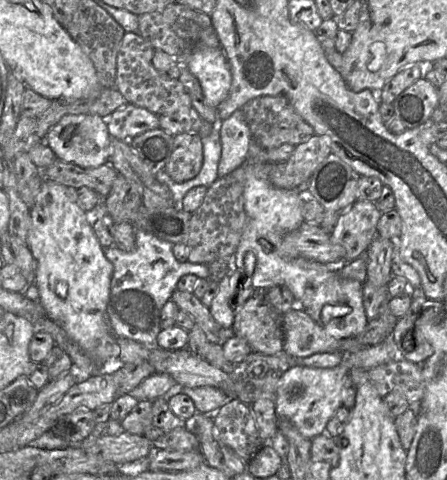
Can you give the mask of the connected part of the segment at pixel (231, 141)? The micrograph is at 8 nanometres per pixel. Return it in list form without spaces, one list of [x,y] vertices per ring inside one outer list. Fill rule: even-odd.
[[[242,109],[236,110],[228,119],[218,124],[222,145],[221,158],[218,165],[218,177],[224,177],[247,160],[253,150],[253,142],[249,126]]]

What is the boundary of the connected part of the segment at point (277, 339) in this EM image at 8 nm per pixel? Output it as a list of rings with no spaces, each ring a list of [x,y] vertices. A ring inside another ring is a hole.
[[[255,290],[243,307],[235,312],[232,329],[235,336],[247,341],[254,353],[275,355],[284,351],[283,315],[269,302],[267,290]]]

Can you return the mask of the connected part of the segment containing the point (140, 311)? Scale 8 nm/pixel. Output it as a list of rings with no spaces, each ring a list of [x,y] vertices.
[[[136,230],[136,248],[134,251],[123,252],[116,248],[104,248],[105,257],[113,265],[107,316],[112,332],[116,337],[130,339],[147,346],[155,346],[157,337],[162,331],[161,311],[165,304],[171,300],[180,278],[185,275],[195,275],[199,279],[209,278],[208,264],[179,262],[173,254],[173,246],[172,243],[161,240],[147,231]]]

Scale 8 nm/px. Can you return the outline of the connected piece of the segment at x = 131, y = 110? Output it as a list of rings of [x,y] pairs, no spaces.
[[[129,103],[113,112],[106,122],[112,139],[124,141],[129,141],[146,131],[160,128],[158,115]]]

